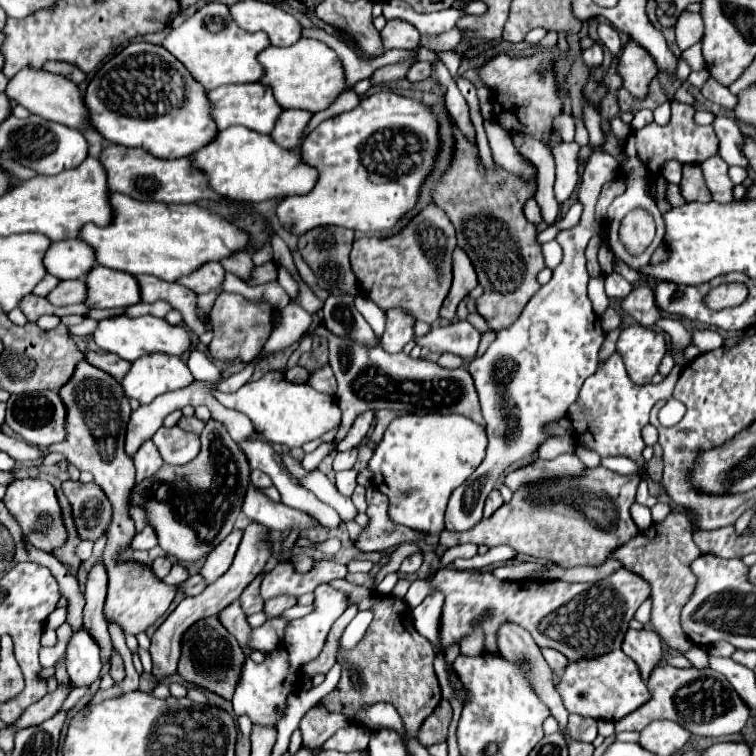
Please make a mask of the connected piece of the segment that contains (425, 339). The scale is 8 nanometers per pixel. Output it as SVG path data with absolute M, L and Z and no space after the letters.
M457 321L413 339L415 339L415 345L419 345L421 349L429 349L437 353L449 351L449 353L461 355L465 361L471 361L477 355L481 333L469 321Z

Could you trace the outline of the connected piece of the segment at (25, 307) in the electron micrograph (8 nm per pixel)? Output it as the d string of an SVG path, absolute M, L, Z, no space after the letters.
M29 293L19 303L19 309L25 313L27 321L37 321L41 315L59 315L59 309L53 307L45 297L39 297L35 293Z

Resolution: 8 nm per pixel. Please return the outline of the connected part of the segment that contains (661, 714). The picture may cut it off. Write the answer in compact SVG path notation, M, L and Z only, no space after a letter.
M657 665L647 681L651 699L643 703L635 713L615 723L615 731L641 731L655 719L669 719L681 723L689 733L701 737L725 737L739 733L751 717L745 703L739 699L735 689L725 681L719 671L705 669L677 669L671 665Z

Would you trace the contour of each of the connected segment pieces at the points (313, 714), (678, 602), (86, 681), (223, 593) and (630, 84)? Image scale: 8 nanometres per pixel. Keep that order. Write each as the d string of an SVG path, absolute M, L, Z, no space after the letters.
M315 705L301 719L303 743L311 749L319 749L337 729L345 725L349 725L347 717L343 717L341 713L327 711L325 705Z
M671 511L663 523L651 525L649 529L641 531L629 543L625 543L623 547L611 553L611 557L619 559L623 567L627 567L629 571L641 575L645 581L651 583L651 589L653 589L651 591L651 599L653 599L651 627L657 631L657 635L661 637L665 645L669 645L671 649L679 653L687 653L689 647L693 645L679 625L679 613L695 587L695 575L691 571L691 563L697 557L697 545L691 539L691 531L693 531L693 523L689 513Z
M85 627L73 631L67 653L65 653L65 665L71 683L79 685L91 685L103 667L103 661L99 657L99 645L95 645L93 637L87 633Z
M253 521L241 539L241 545L237 549L237 555L233 559L233 565L229 567L229 571L225 575L221 575L215 583L211 583L203 593L195 595L195 597L185 597L177 609L157 627L157 631L151 635L151 647L149 653L153 657L153 675L159 679L163 675L171 675L177 671L177 661L181 655L181 639L183 633L199 619L209 617L209 615L219 615L221 609L225 609L227 605L231 605L231 601L237 601L241 597L241 593L245 591L245 587L263 571L263 567L267 565L267 561L273 557L273 547L269 541L269 529L257 521Z
M629 41L621 51L619 73L625 89L635 97L645 97L651 79L657 75L657 67L647 51L643 51L635 41Z

